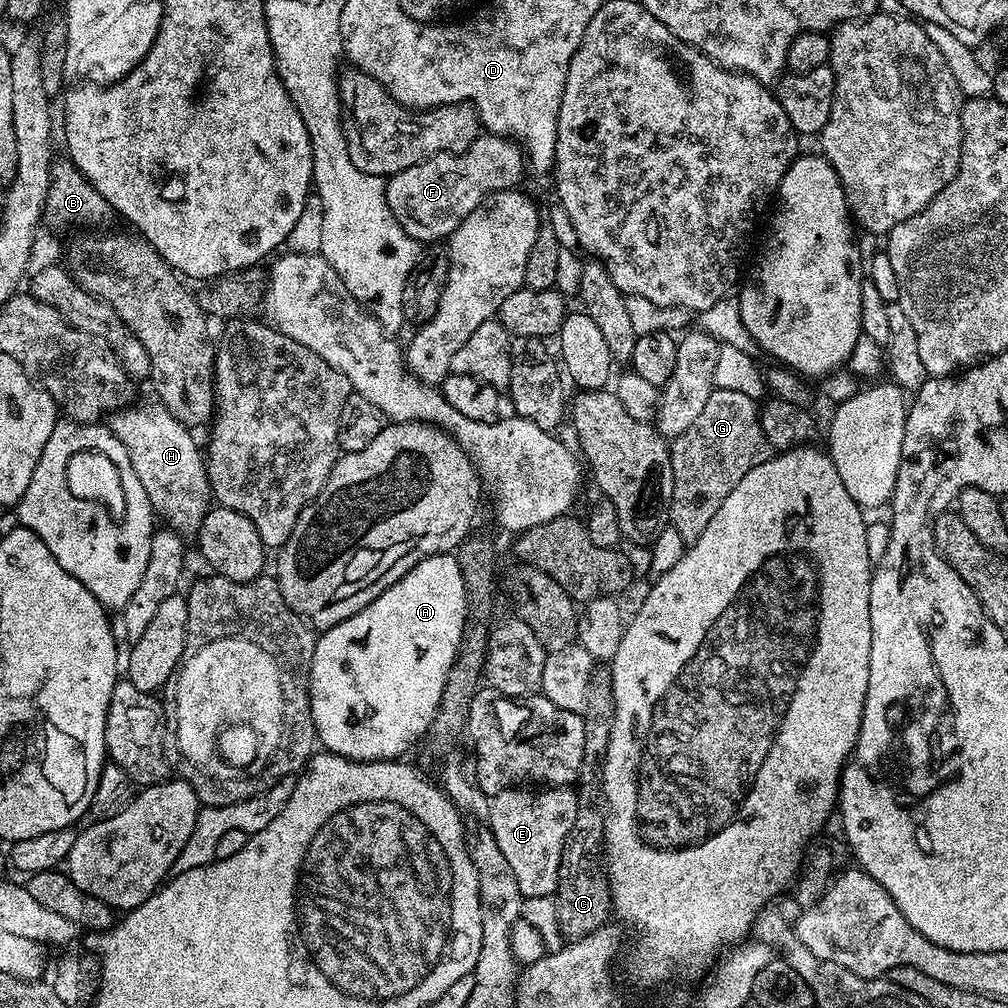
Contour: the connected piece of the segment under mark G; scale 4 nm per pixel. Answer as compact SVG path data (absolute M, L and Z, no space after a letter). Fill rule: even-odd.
M713 390L690 430L675 437L670 444L670 527L678 530L686 542L698 539L710 518L718 514L718 506L726 502L726 494L730 494L730 490L734 490L734 486L738 486L754 466L769 463L773 455L774 449L760 425L757 401L746 394L738 394L738 390Z

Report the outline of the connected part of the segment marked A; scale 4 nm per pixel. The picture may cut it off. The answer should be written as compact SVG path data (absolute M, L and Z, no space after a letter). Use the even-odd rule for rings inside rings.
M455 555L431 556L418 562L390 590L378 594L370 606L346 618L346 622L338 622L338 626L323 629L308 675L308 701L317 741L335 756L370 762L403 757L407 748L427 737L440 710L446 678L460 653L460 639L466 634L467 608Z

